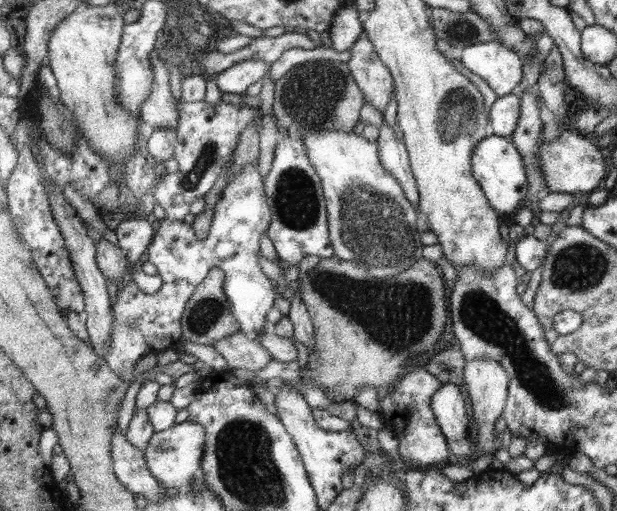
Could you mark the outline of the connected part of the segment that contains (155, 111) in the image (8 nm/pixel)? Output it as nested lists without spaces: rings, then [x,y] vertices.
[[[153,50],[151,61],[154,69],[152,92],[141,106],[141,120],[149,130],[176,130],[179,122],[178,100],[173,97],[169,86],[169,70],[165,61]]]

